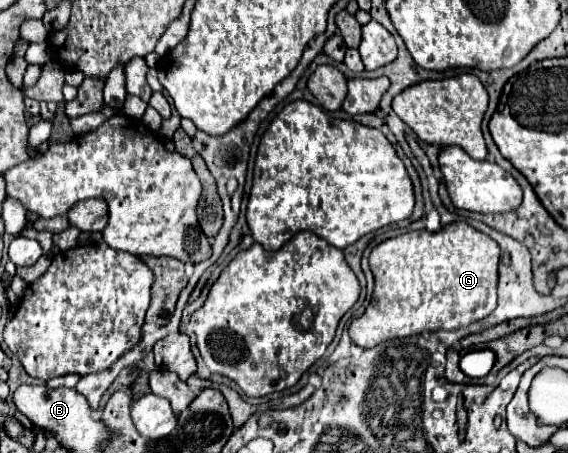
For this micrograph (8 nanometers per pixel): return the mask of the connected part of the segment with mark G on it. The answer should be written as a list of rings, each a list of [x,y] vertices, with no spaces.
[[[454,221],[450,225],[444,225],[440,231],[434,233],[420,229],[386,239],[384,243],[376,245],[370,253],[370,269],[374,273],[376,285],[366,311],[350,323],[348,331],[352,341],[368,349],[388,339],[410,337],[422,331],[458,329],[478,319],[484,319],[496,309],[498,261],[500,261],[498,243],[464,221]]]

